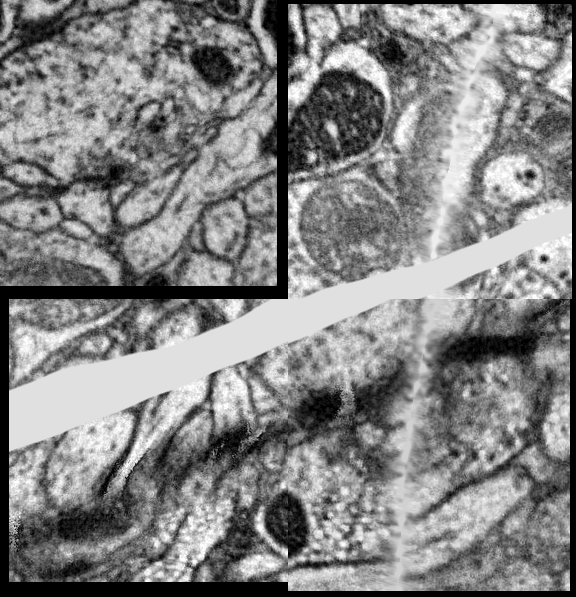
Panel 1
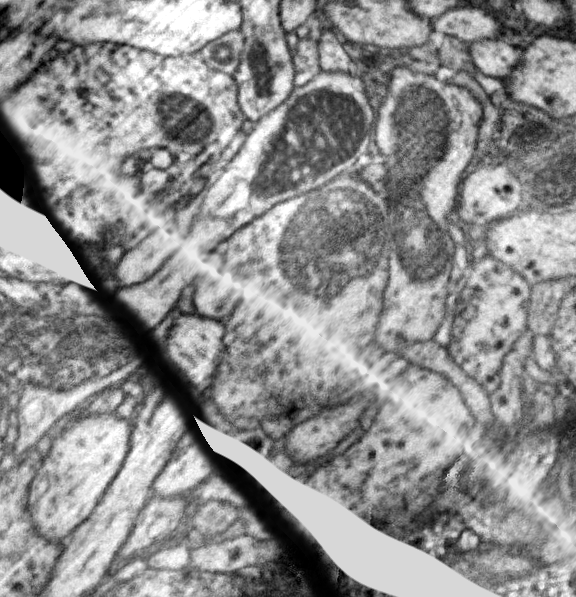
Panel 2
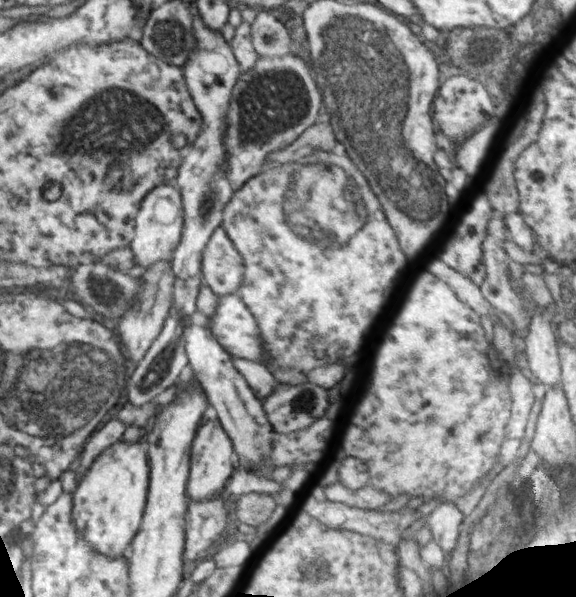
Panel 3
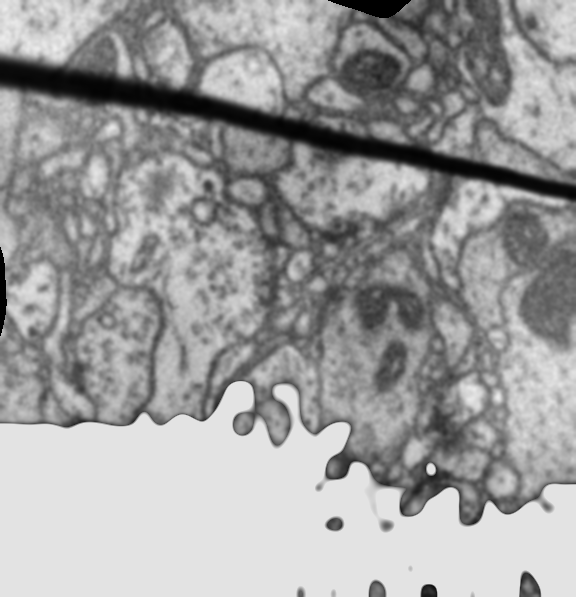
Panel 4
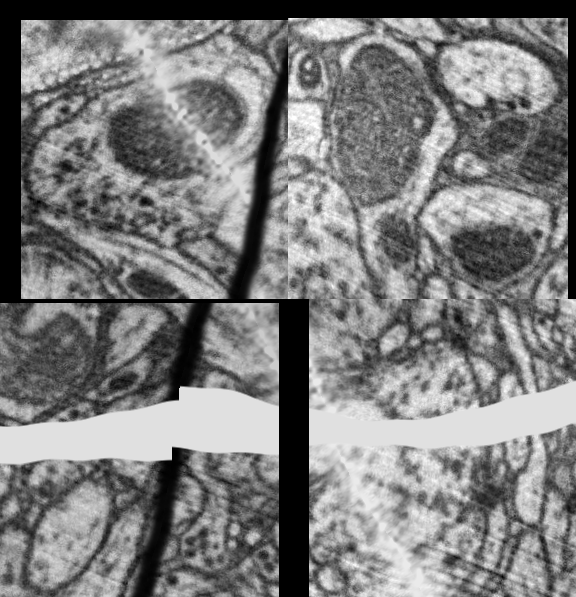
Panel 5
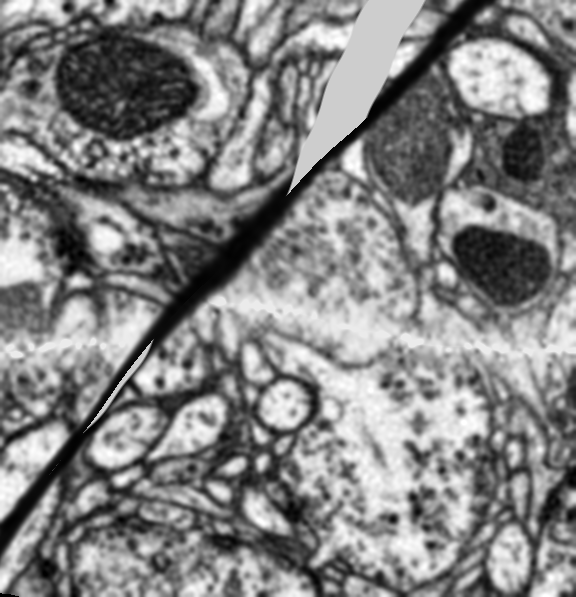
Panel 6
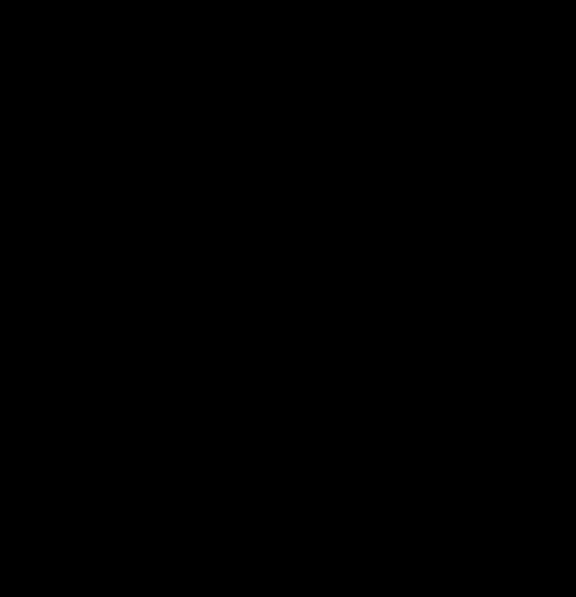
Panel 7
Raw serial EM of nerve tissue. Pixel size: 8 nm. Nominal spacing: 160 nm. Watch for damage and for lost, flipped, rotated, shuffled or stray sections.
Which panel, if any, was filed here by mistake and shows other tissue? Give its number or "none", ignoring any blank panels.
4

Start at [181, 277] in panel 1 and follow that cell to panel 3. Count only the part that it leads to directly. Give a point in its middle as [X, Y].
[233, 329]

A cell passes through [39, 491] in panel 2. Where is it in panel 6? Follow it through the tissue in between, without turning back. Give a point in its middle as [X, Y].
[33, 462]

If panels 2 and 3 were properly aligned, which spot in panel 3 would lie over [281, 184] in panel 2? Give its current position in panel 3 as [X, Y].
[253, 156]

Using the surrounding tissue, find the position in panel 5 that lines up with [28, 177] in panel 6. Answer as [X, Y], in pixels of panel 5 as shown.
[77, 234]

